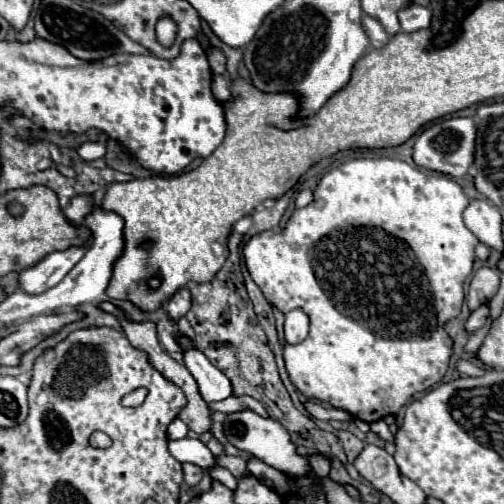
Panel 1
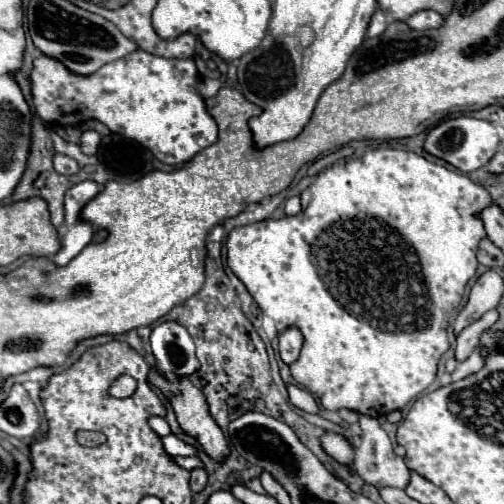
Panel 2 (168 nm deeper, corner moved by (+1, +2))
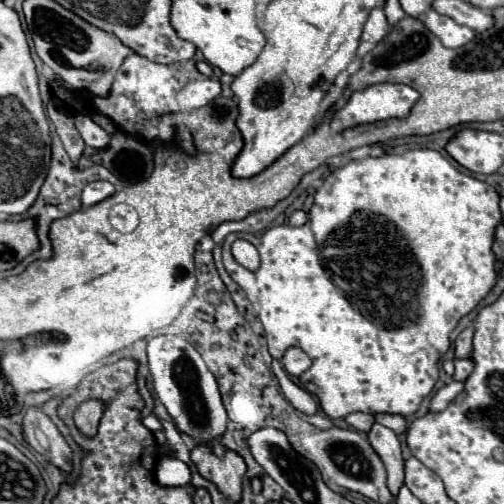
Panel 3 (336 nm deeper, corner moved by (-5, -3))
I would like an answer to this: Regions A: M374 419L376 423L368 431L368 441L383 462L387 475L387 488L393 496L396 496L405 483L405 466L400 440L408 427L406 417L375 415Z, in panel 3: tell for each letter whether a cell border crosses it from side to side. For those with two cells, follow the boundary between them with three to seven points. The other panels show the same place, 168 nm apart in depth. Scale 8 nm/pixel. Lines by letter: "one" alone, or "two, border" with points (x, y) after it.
A: two, border (376, 422), (382, 423), (400, 437)

